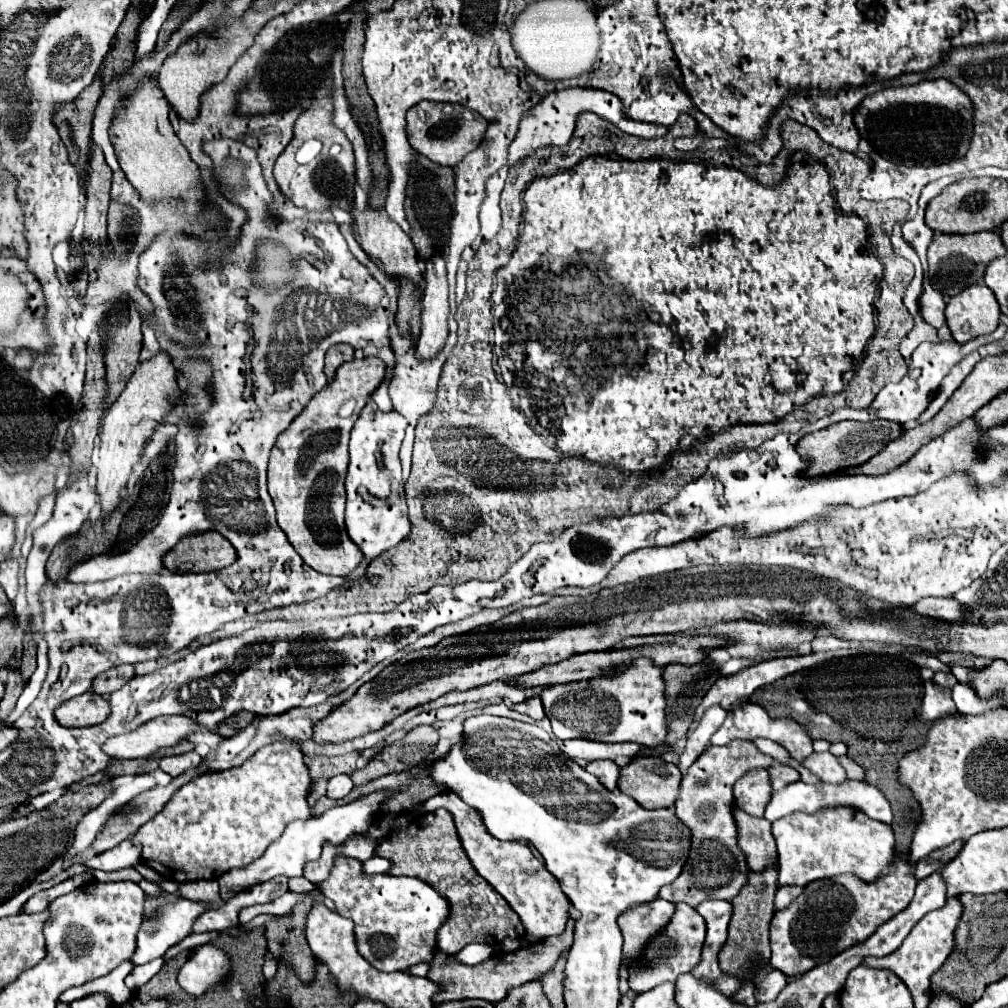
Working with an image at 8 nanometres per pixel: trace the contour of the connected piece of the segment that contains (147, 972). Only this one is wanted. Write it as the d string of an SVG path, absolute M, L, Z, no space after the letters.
M160 956L160 958L152 960L152 962L148 962L146 966L136 966L136 968L126 976L126 986L128 986L130 990L138 990L142 984L146 984L146 982L160 970L162 964L164 964L164 956Z

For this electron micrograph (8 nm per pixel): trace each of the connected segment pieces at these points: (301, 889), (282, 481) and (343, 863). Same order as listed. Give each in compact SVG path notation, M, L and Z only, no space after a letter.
M304 876L290 878L288 888L291 892L307 893L315 889L314 885Z
M362 358L350 360L336 370L332 382L326 384L306 406L304 410L292 420L292 424L278 436L268 464L268 492L276 506L278 526L290 538L294 550L302 556L302 560L322 572L332 576L348 576L352 574L358 564L362 562L362 550L350 540L344 524L344 510L346 510L346 474L348 474L348 440L354 422L358 420L362 408L366 406L370 394L378 388L378 382L384 378L384 362L378 358Z
M338 856L334 858L328 880L318 884L318 888L336 904L340 916L354 922L360 954L378 970L408 970L414 964L434 960L438 952L438 930L448 920L450 904L430 884L408 876L366 874L360 860Z

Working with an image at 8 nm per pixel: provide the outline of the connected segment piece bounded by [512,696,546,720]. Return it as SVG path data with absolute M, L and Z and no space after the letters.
M532 696L532 698L528 698L526 702L516 704L512 710L520 712L520 714L526 714L526 716L530 716L530 718L534 718L534 720L542 720L542 718L546 716L544 706L542 706L542 700L540 700L538 696Z

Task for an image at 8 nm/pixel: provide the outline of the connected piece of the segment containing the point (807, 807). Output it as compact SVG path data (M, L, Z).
M846 780L840 784L828 784L828 782L818 782L818 784L806 784L806 782L796 782L794 786L788 786L786 790L774 790L770 804L766 808L766 820L776 822L780 818L786 818L790 814L796 812L804 812L804 814L818 814L820 810L826 808L840 808L840 806L850 806L850 808L858 808L864 814L868 814L874 820L892 824L892 808L888 798L872 784L862 782L862 780Z

